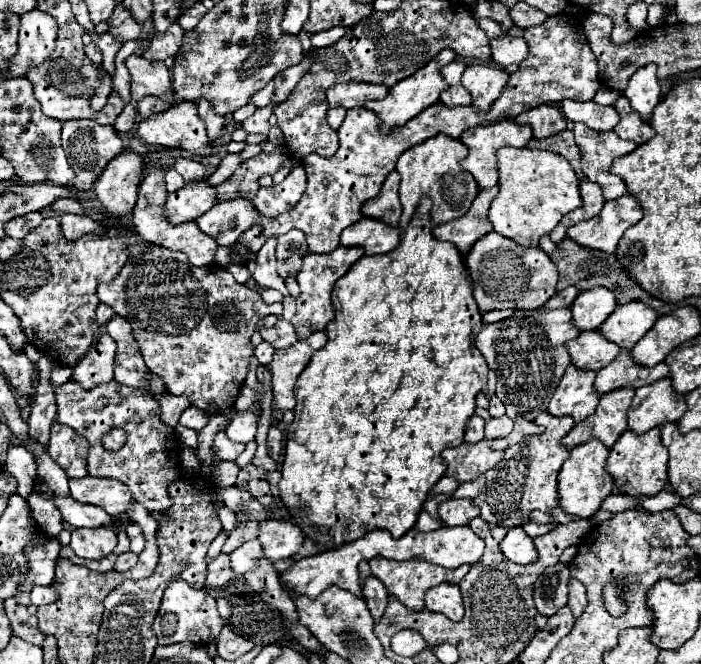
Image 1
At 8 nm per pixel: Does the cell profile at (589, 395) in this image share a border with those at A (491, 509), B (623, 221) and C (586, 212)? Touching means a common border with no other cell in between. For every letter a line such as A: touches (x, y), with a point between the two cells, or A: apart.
A: touches (561, 415)
B: apart
C: apart

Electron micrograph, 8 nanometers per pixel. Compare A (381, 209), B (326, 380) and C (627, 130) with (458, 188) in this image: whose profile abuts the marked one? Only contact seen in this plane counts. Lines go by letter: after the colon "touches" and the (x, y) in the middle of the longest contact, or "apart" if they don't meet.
A: touches (398, 197)
B: touches (416, 206)
C: apart

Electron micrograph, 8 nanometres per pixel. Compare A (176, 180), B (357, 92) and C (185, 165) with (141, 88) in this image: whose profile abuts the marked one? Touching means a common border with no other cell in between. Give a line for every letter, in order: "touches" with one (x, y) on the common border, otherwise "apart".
A: apart
B: apart
C: apart

